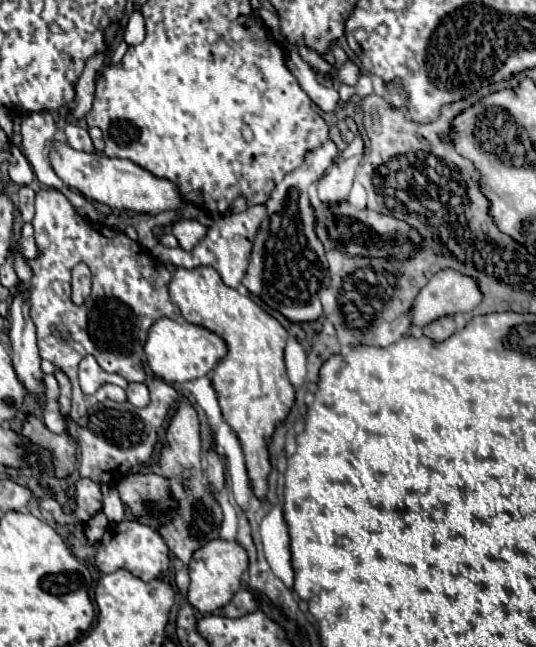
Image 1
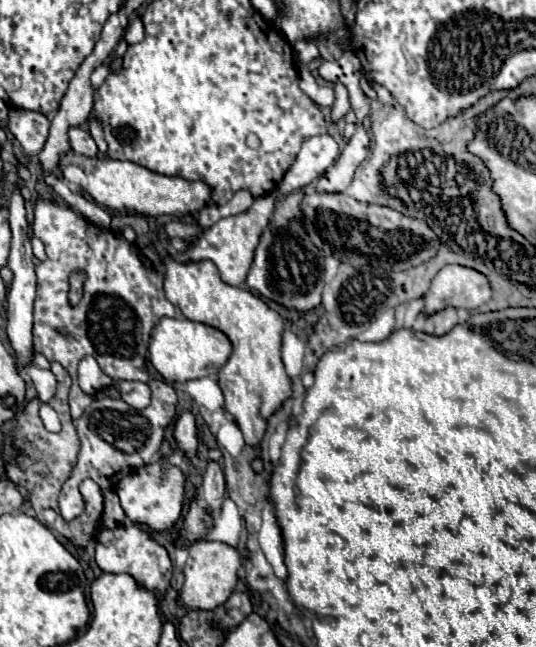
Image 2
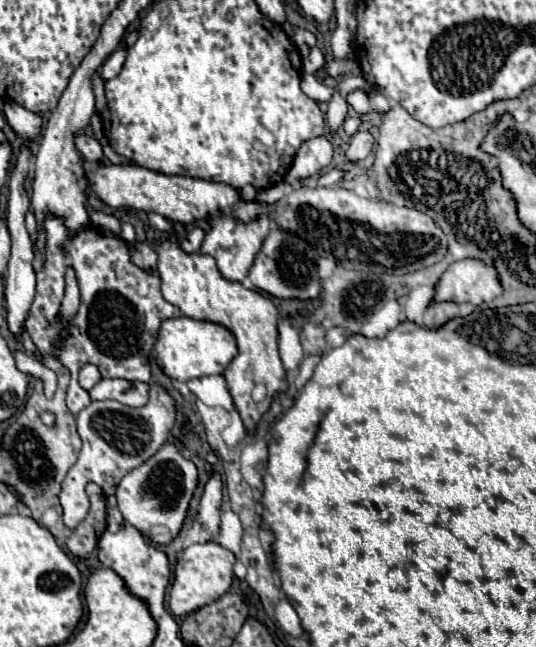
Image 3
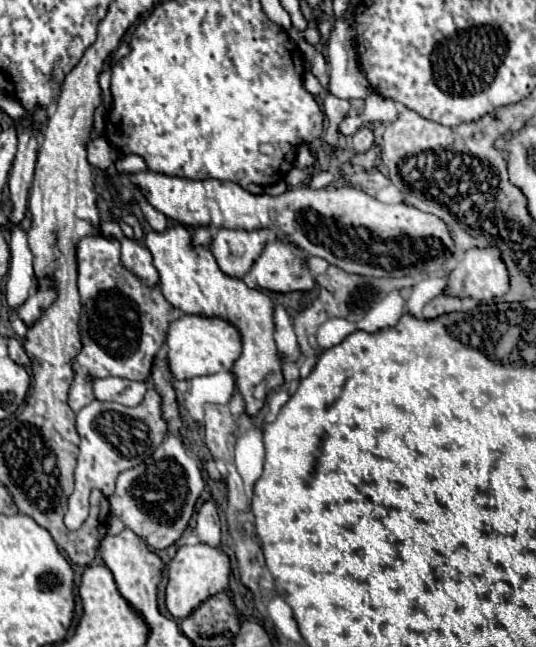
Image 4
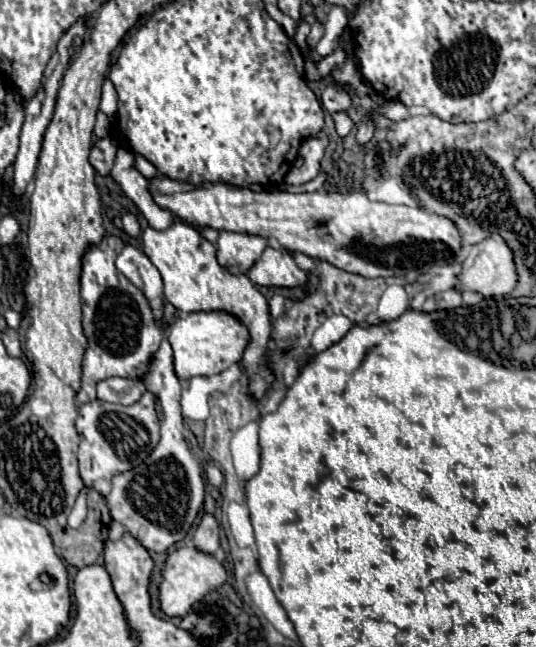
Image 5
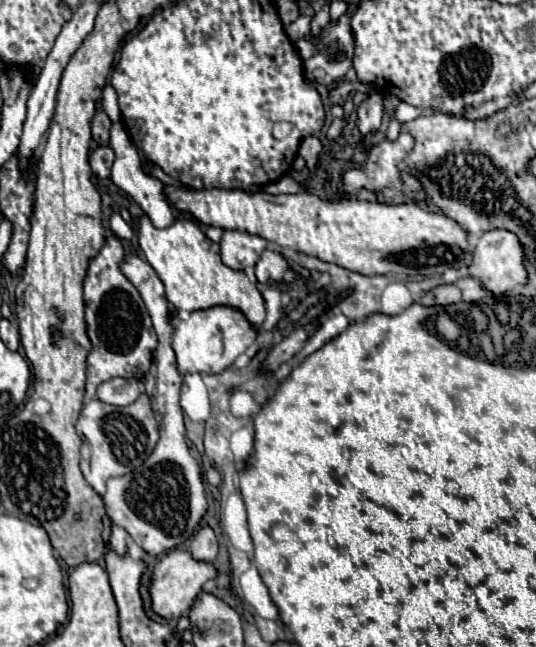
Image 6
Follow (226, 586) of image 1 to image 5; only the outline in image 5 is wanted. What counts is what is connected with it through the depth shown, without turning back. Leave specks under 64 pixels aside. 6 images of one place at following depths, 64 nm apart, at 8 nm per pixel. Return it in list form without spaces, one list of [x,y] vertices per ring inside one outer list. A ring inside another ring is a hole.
[[[182,546],[174,550],[164,566],[164,578],[160,584],[160,606],[166,616],[182,618],[186,616],[194,604],[202,602],[206,594],[218,590],[226,582],[226,568],[212,554],[202,552],[198,548]]]

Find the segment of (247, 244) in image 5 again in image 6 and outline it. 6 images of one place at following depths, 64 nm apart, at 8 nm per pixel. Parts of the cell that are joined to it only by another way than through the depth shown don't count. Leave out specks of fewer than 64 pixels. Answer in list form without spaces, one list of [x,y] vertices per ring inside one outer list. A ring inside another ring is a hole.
[[[226,232],[220,240],[220,258],[232,270],[252,268],[266,248],[266,240],[248,232]]]

